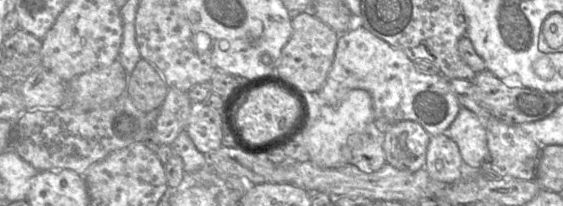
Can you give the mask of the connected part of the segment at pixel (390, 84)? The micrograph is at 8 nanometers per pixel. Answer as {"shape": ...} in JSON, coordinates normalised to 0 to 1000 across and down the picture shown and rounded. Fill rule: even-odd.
{"shape":[[[638,117],[602,165],[590,325],[565,442],[570,519],[602,505],[625,432],[657,451],[666,578],[737,587],[766,660],[794,641],[819,524],[792,374],[782,354],[762,364],[746,350],[716,248],[698,233]]]}

